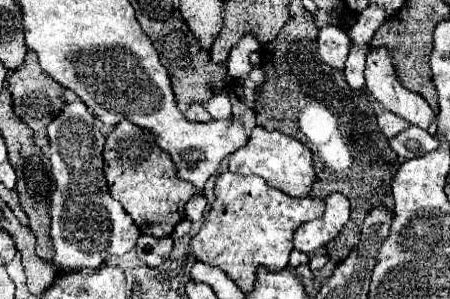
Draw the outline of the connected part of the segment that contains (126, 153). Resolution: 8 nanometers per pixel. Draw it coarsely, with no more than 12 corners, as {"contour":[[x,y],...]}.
{"contour":[[128,121],[106,135],[110,195],[142,233],[172,235],[190,183]]}

